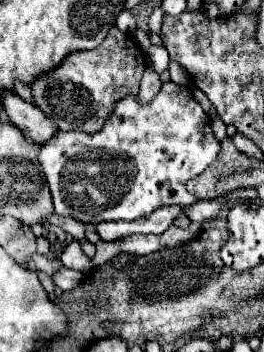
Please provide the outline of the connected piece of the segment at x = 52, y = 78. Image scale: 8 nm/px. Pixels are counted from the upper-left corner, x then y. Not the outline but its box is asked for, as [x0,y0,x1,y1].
[32,26,146,134]

